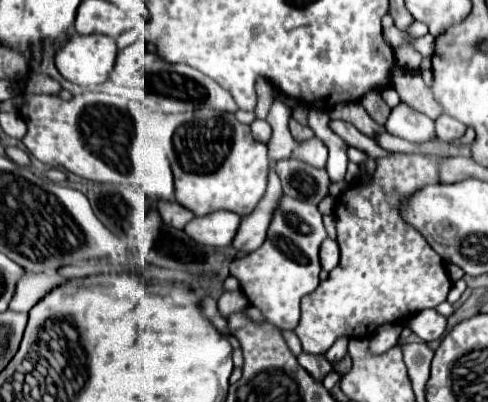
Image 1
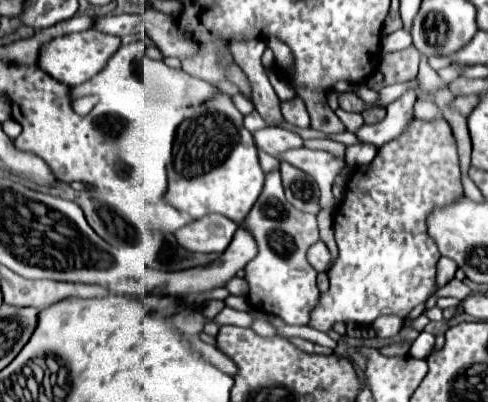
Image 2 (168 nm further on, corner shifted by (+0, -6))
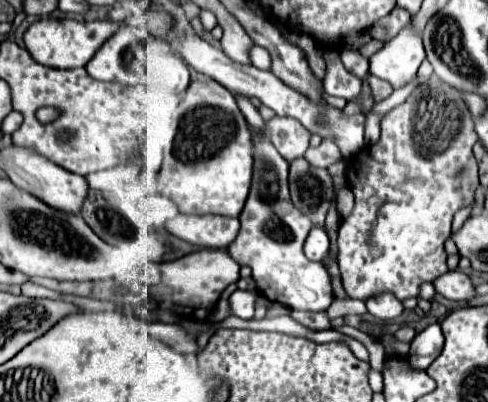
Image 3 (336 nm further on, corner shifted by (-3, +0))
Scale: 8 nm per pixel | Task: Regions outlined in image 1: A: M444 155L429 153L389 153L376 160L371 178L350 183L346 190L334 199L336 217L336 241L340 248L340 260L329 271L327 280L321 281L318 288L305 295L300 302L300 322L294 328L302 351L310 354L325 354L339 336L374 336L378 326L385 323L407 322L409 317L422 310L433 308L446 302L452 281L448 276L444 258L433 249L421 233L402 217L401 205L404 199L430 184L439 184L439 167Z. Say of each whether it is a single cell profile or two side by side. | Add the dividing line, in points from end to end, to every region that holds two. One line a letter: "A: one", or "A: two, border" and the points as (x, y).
A: one

